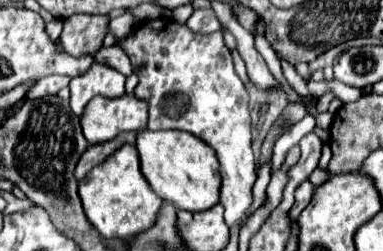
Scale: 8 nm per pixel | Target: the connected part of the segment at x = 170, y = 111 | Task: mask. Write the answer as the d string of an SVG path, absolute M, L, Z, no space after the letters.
M159 17L141 23L129 37L117 39L119 47L127 53L133 63L133 71L139 77L139 85L135 87L135 97L149 103L149 129L179 129L189 131L203 139L217 151L221 163L221 205L225 207L225 221L229 227L243 227L251 217L253 203L253 185L255 185L255 159L251 151L251 117L249 117L249 93L235 73L231 51L223 41L223 31L201 35L193 33L187 25L173 21L171 17Z

